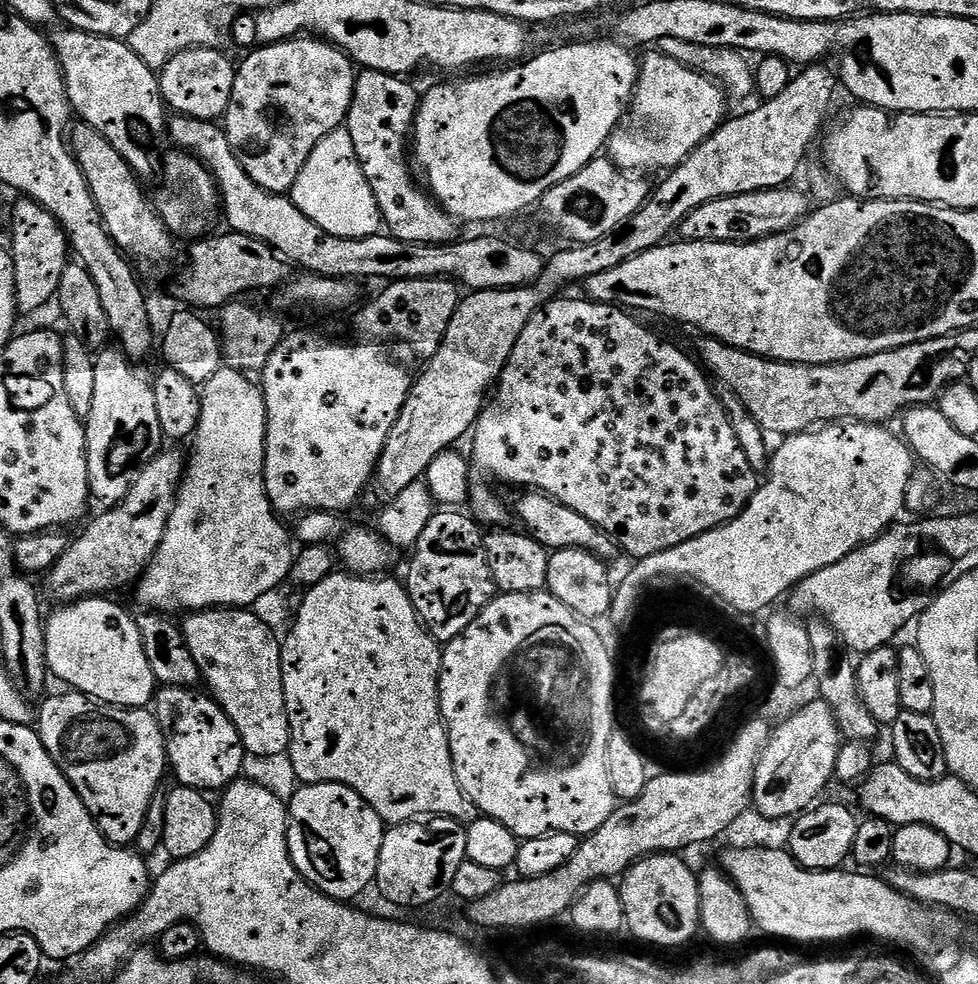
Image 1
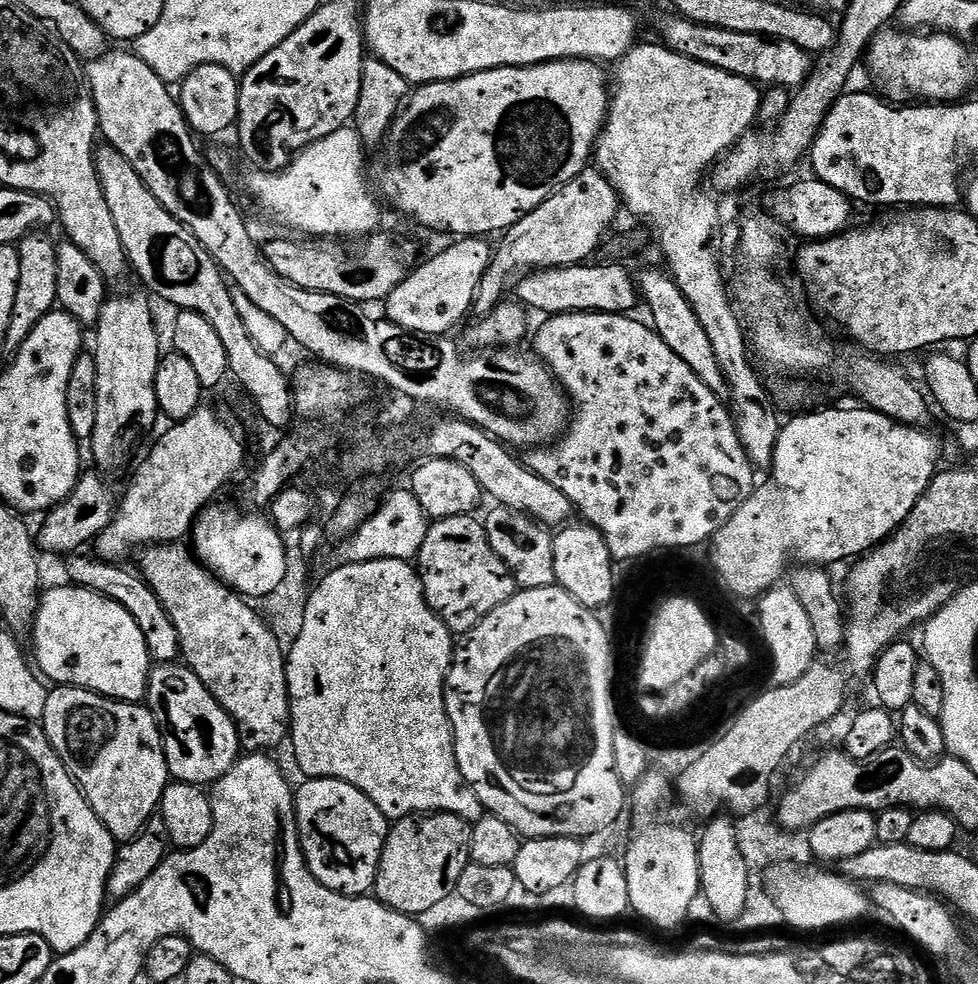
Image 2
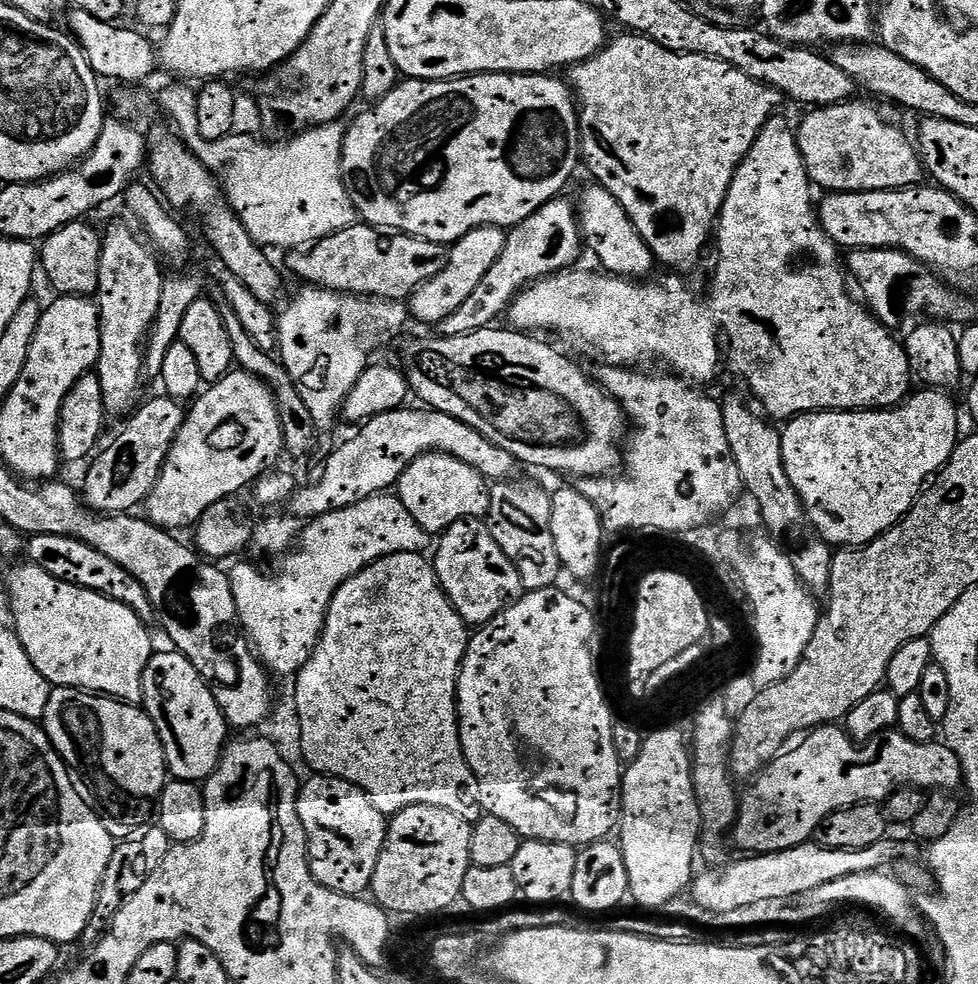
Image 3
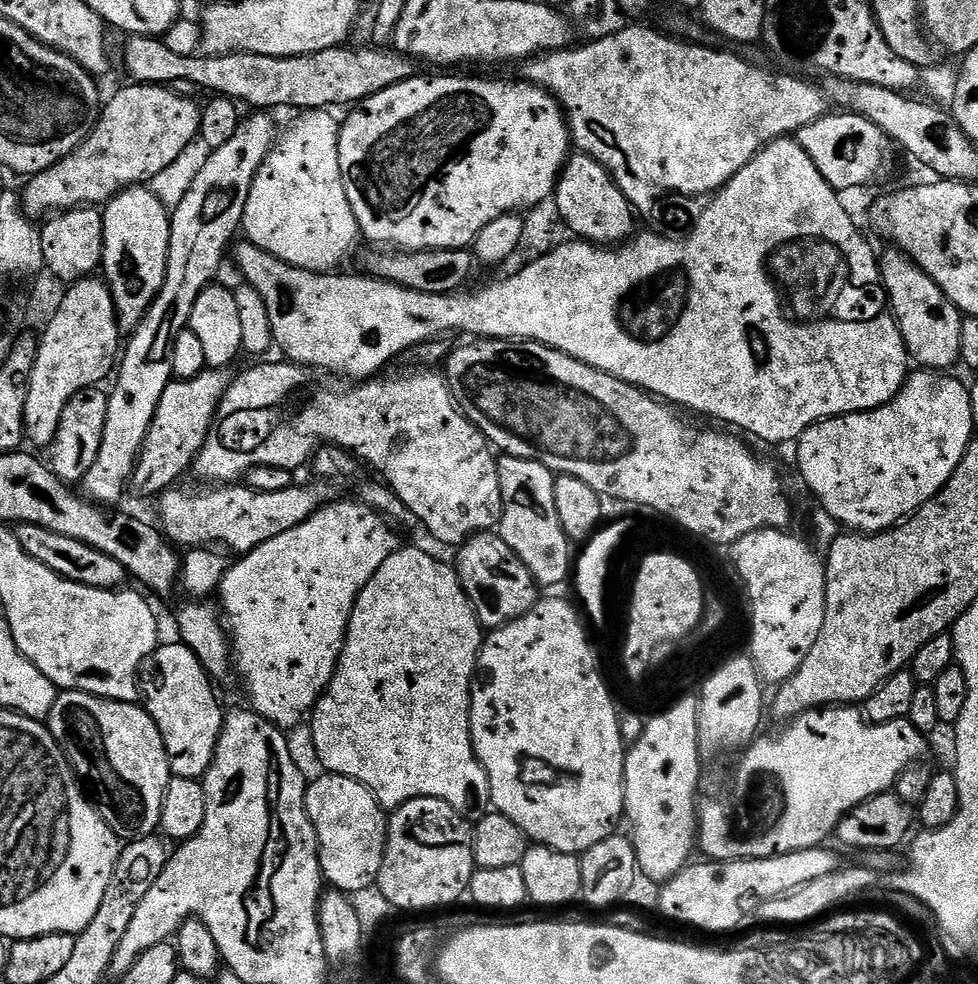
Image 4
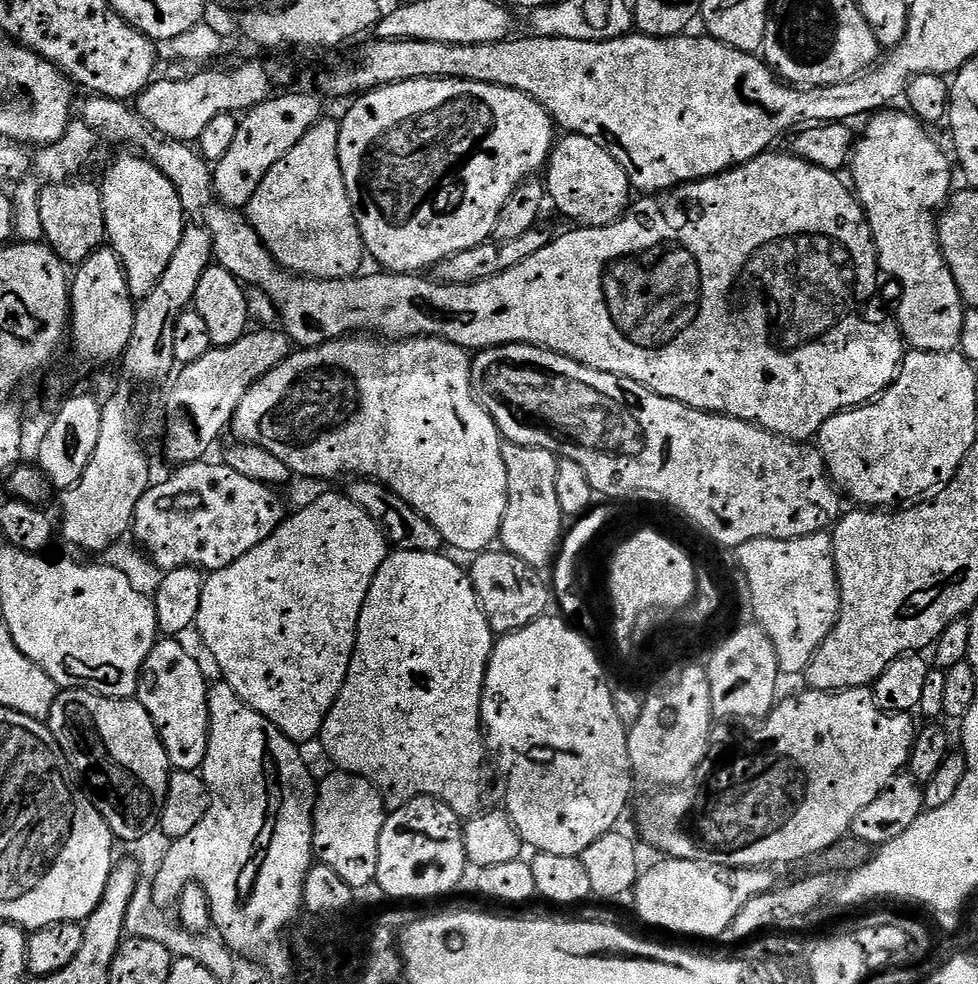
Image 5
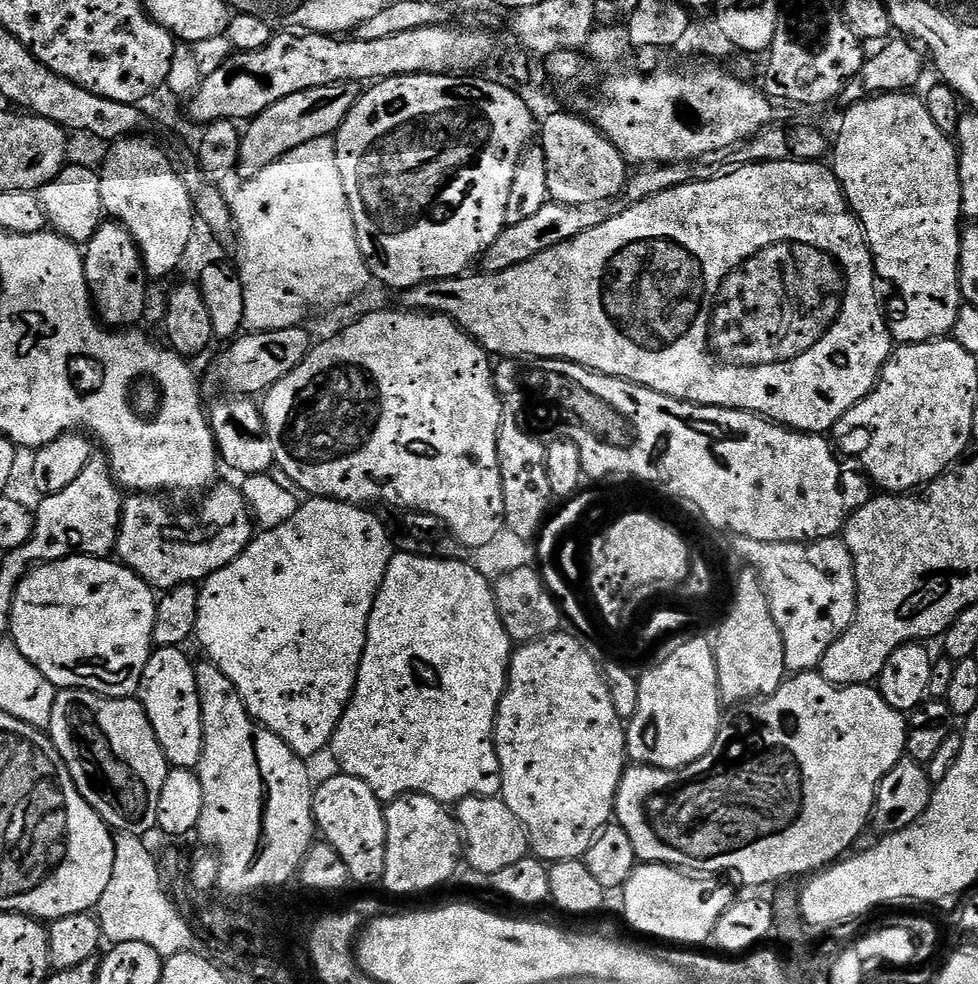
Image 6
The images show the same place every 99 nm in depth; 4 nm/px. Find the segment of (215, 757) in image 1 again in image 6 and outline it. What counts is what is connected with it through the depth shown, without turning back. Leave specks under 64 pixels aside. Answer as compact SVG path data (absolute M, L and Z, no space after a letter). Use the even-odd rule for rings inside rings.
M157 647L148 657L144 673L140 675L138 685L138 699L146 714L150 718L150 726L154 726L154 734L164 751L164 757L172 768L199 769L204 745L204 727L202 726L202 706L198 694L196 669L193 661L188 661L188 656L179 647Z

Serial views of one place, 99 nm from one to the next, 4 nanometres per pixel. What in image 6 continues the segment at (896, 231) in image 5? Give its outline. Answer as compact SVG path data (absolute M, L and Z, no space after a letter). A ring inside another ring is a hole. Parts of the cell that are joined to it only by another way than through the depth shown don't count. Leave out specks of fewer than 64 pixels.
M890 92L887 94L876 94L871 98L865 98L859 104L851 105L847 109L844 121L840 124L840 133L834 136L834 152L836 148L836 164L834 171L836 180L848 197L848 203L853 212L864 226L864 234L868 237L868 249L872 252L872 264L876 268L876 275L881 281L889 280L894 287L900 291L904 299L904 313L900 316L900 324L893 323L890 331L893 341L900 344L921 344L927 340L938 340L947 337L954 326L954 318L958 318L958 310L962 307L960 295L960 238L962 235L962 190L960 189L960 158L958 149L950 139L947 132L938 130L934 118L930 114L927 103L920 100L916 94L908 92Z

